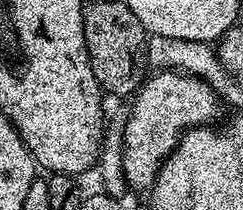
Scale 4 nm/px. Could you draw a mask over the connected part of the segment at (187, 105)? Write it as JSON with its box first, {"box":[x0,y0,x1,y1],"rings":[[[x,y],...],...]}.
{"box":[122,69,220,192],"rings":[[[158,69],[138,88],[132,102],[130,117],[124,122],[122,130],[122,164],[127,188],[131,192],[145,192],[153,187],[158,170],[182,140],[182,134],[191,127],[213,124],[219,118],[220,96],[194,75],[173,69]]]}

